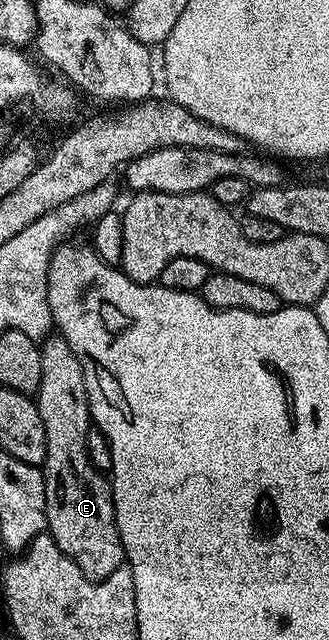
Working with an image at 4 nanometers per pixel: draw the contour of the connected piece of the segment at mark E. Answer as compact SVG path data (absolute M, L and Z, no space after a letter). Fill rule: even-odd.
M60 335L46 337L40 342L40 347L43 379L39 379L35 400L39 407L39 415L43 419L43 427L47 431L47 455L43 466L47 499L45 508L47 532L55 539L57 546L71 558L75 567L79 567L81 576L89 581L102 581L123 564L125 548L119 539L119 531L115 523L113 487L110 478L93 466L87 451L87 435L91 428L91 418L83 367L79 367L79 359L75 359L75 351L67 347L67 339L63 339Z

